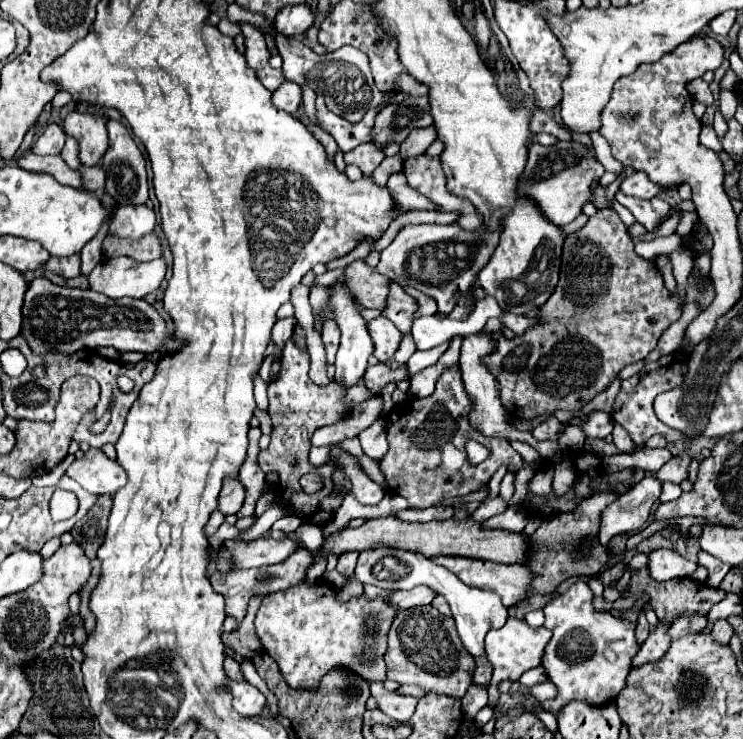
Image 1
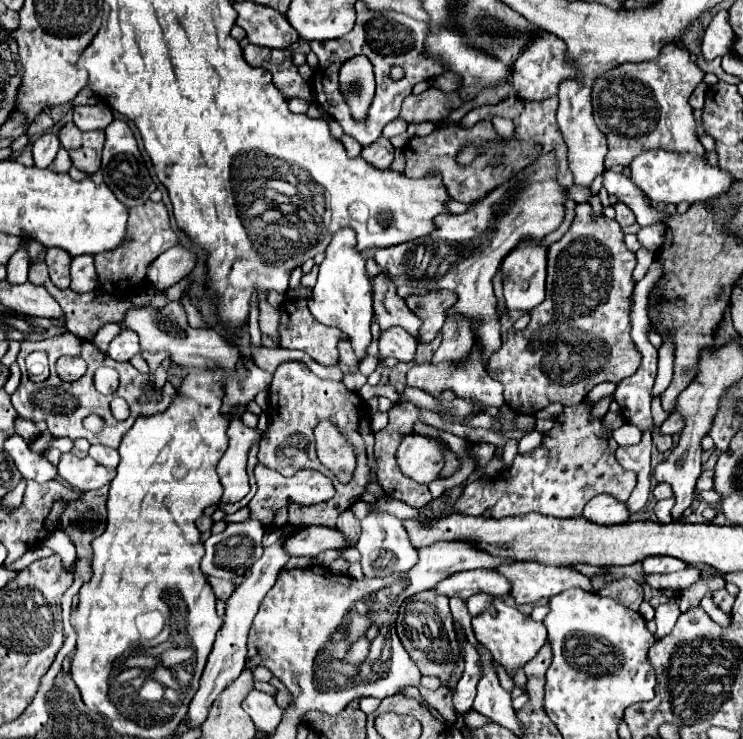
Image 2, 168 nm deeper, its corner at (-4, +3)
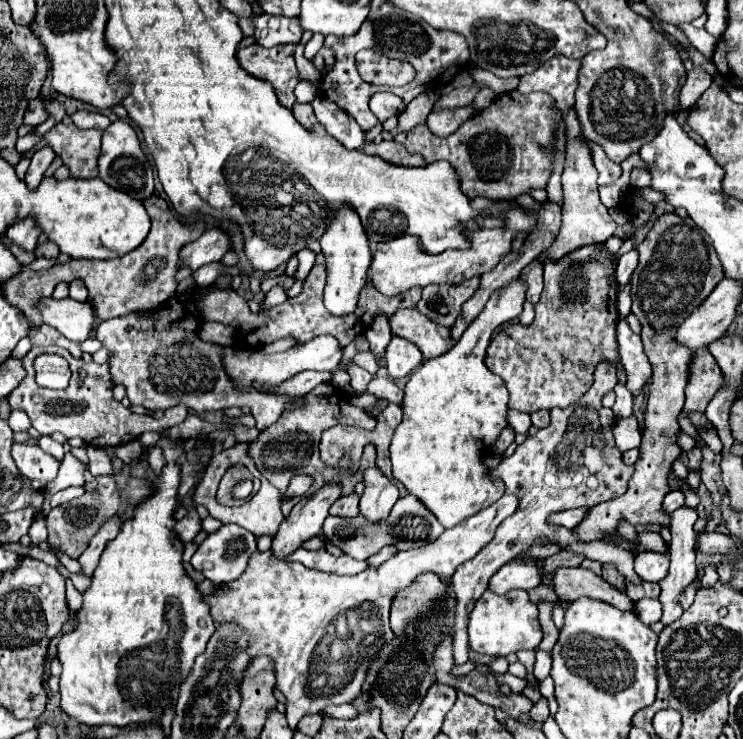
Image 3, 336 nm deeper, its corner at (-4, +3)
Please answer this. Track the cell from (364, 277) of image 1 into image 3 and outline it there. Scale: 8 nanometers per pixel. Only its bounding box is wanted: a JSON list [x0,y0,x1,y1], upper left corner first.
[390,310,454,358]

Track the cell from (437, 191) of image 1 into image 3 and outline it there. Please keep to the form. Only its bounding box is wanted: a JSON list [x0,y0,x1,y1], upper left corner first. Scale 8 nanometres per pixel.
[396,90,562,200]

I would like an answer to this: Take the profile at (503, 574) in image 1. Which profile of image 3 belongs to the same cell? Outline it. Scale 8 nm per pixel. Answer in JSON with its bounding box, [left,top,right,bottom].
[554,568,634,610]

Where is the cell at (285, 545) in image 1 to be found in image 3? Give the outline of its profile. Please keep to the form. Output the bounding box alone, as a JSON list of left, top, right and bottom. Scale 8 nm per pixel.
[322,496,444,560]

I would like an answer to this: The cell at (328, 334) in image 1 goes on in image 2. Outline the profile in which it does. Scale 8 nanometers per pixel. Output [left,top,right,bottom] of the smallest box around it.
[338,340,358,372]

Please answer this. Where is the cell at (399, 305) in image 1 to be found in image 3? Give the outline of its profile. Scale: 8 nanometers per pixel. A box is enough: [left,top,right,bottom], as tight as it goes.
[418,276,480,326]

